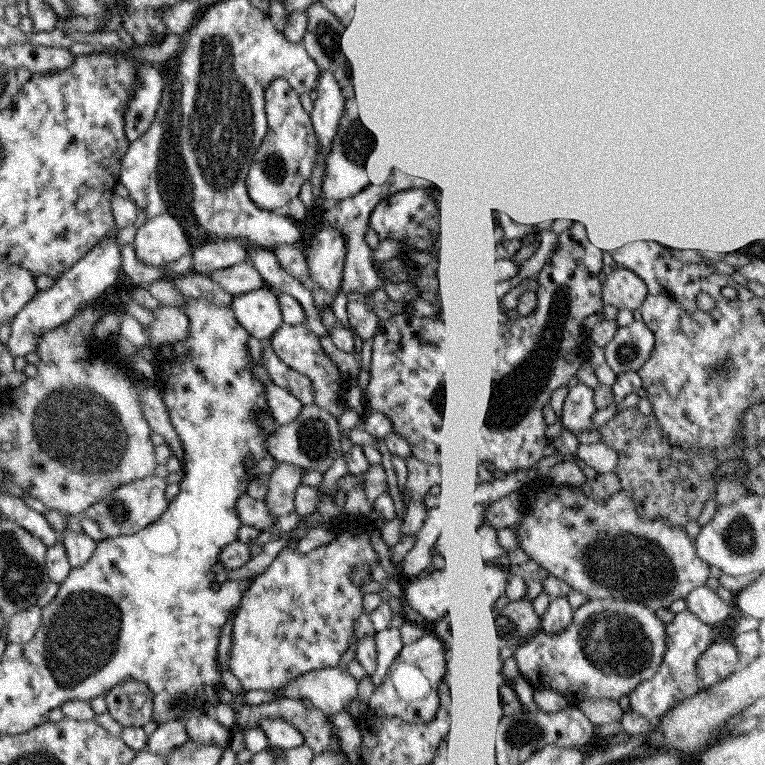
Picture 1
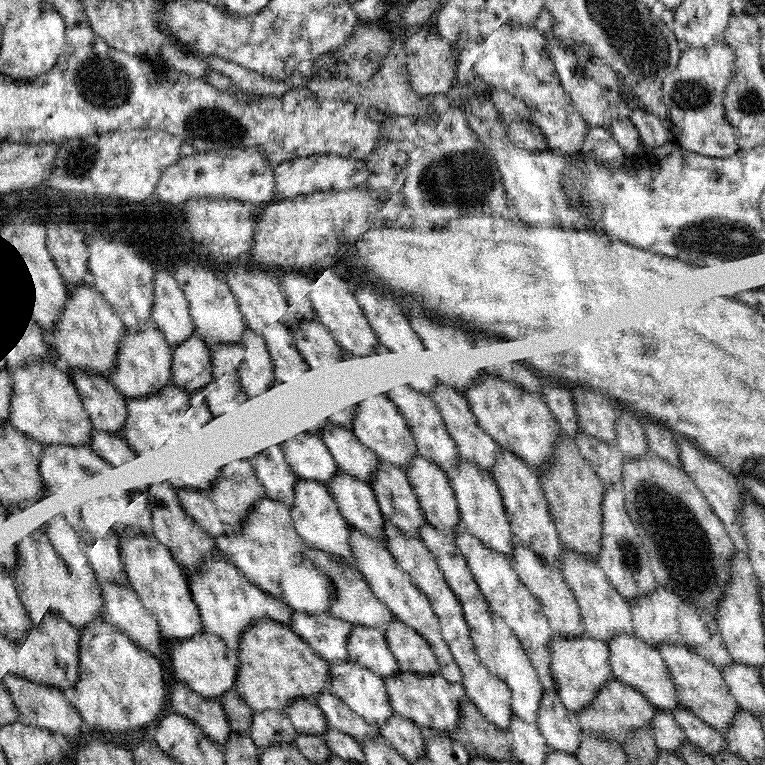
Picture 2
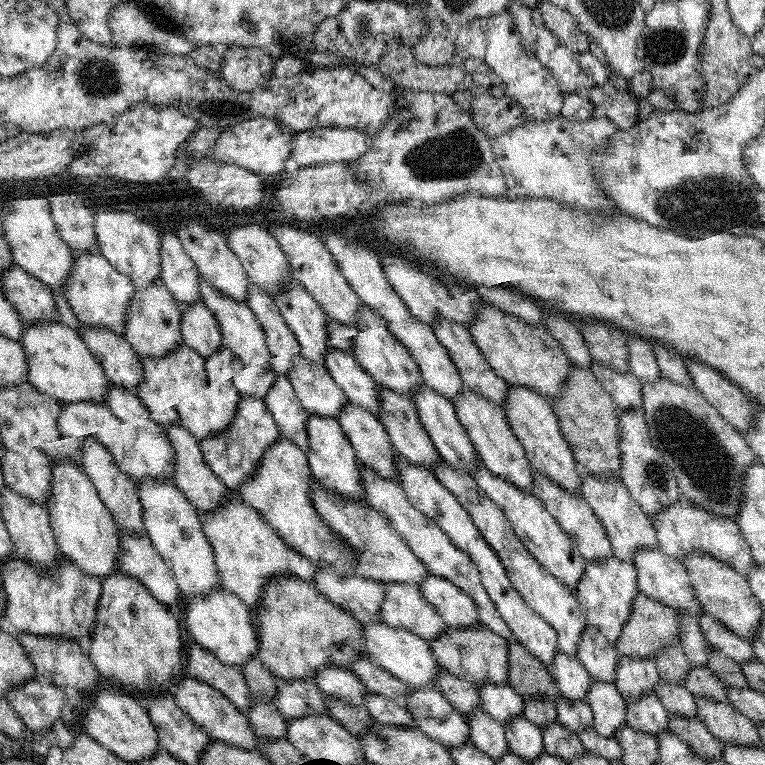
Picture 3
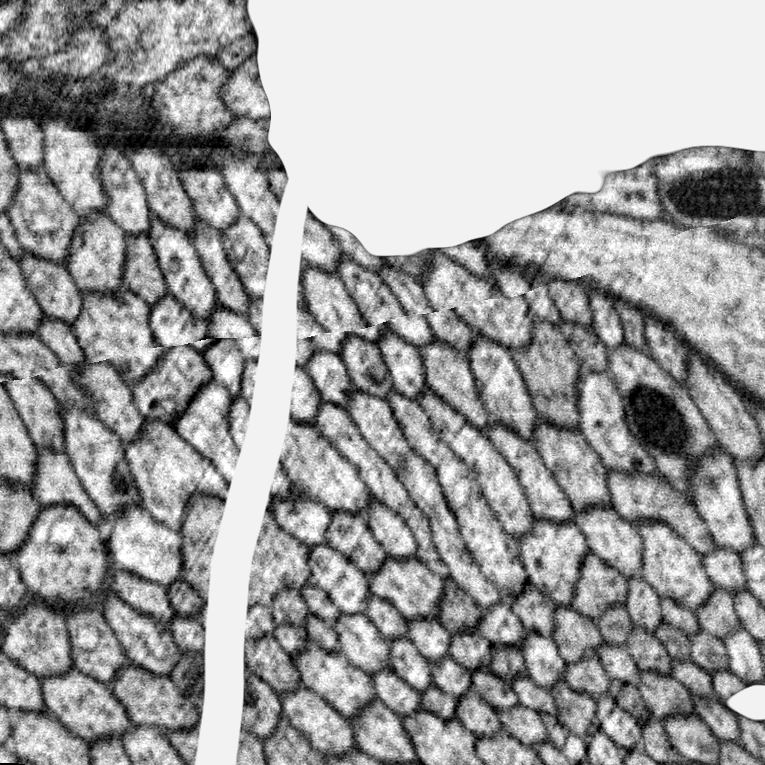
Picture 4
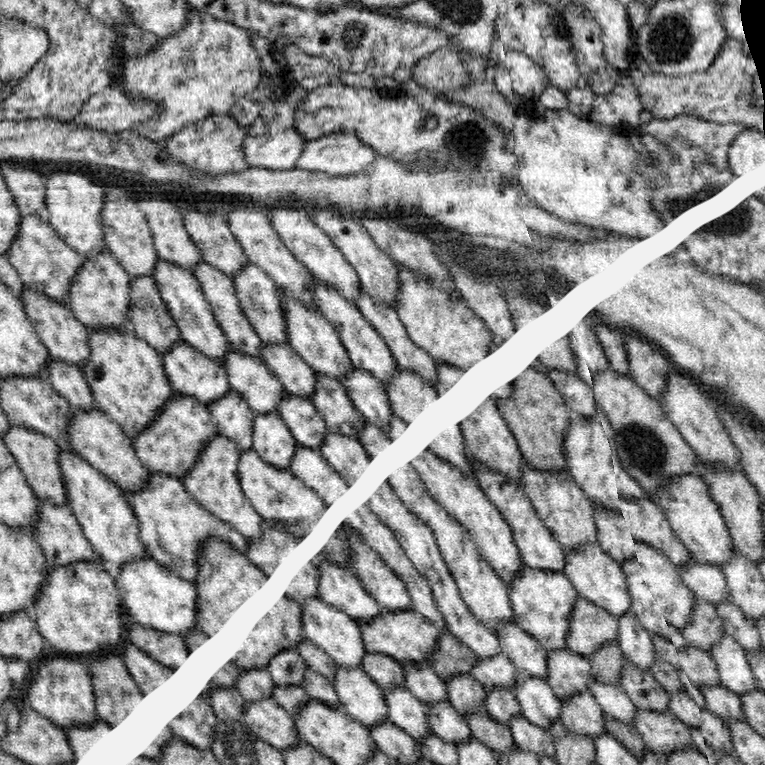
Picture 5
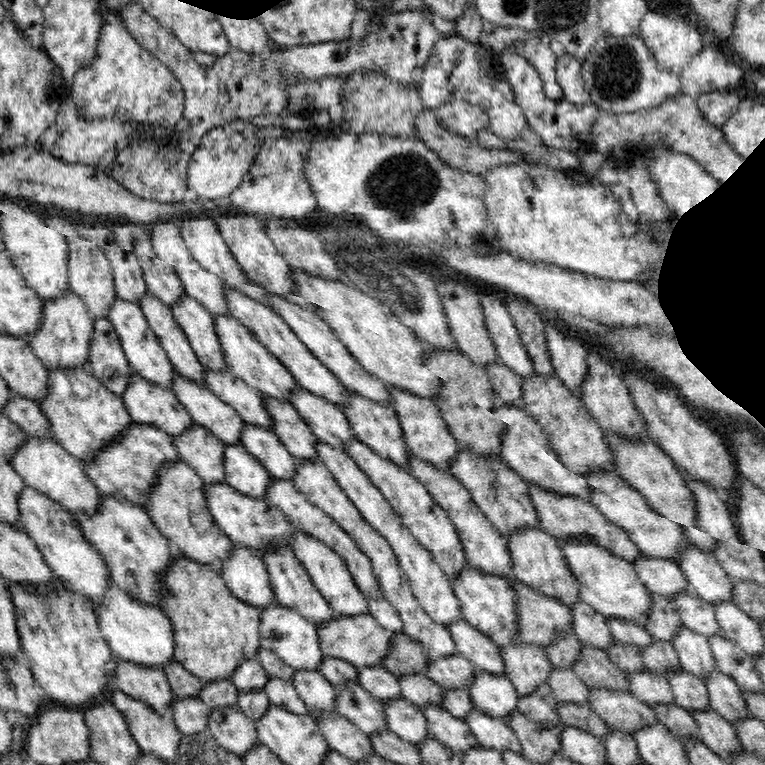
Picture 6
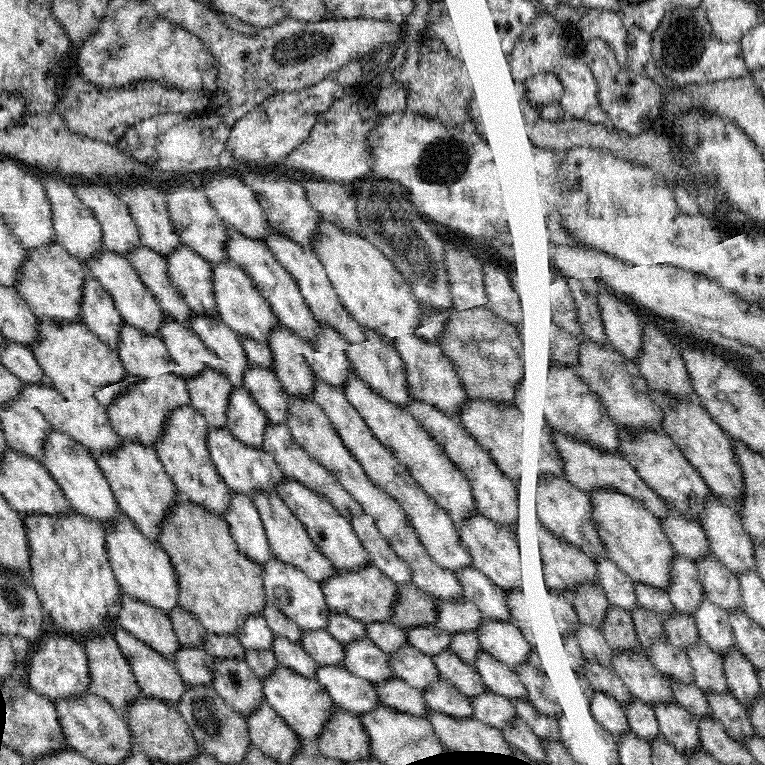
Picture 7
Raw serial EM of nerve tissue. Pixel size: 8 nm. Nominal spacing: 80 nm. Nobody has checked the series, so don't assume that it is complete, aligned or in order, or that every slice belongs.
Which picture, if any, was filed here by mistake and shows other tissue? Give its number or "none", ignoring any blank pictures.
1

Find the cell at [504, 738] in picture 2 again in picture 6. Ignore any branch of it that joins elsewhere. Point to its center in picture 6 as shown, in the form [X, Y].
[407, 657]

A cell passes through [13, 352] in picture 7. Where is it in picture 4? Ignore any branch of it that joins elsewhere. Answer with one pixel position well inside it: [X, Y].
[58, 336]

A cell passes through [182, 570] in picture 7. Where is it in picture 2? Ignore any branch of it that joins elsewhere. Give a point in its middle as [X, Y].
[276, 665]

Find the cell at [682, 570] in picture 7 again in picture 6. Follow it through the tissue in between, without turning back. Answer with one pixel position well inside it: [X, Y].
[664, 624]

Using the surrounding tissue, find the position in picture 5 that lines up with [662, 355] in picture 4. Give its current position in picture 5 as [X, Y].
[654, 388]

